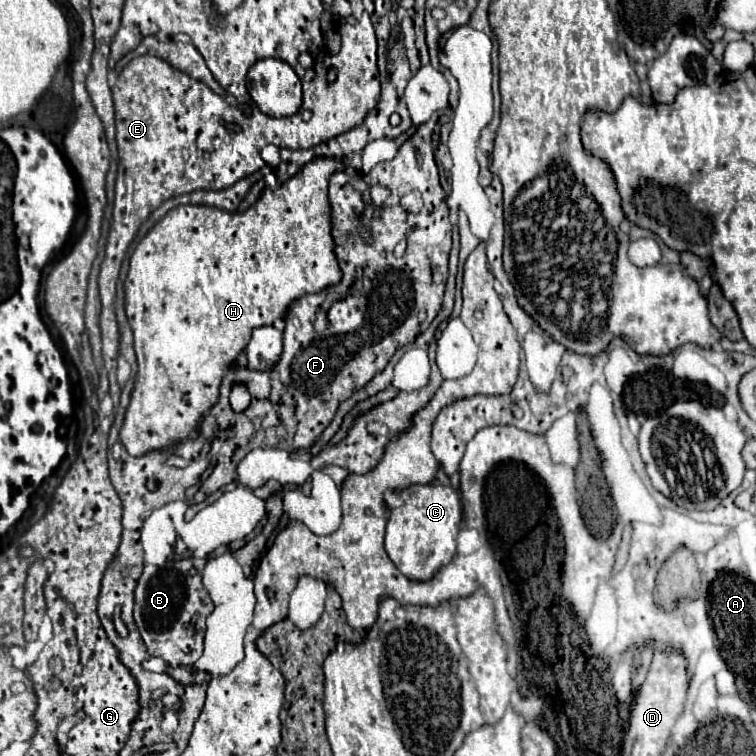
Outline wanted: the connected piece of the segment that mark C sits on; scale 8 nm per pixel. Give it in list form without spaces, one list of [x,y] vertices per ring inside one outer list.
[[[438,482],[410,486],[400,492],[402,506],[390,512],[386,526],[386,552],[394,566],[414,582],[428,582],[456,554],[456,538],[462,522],[462,504],[454,488]]]

